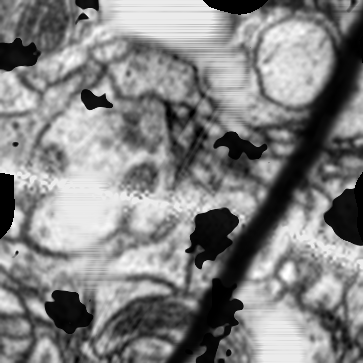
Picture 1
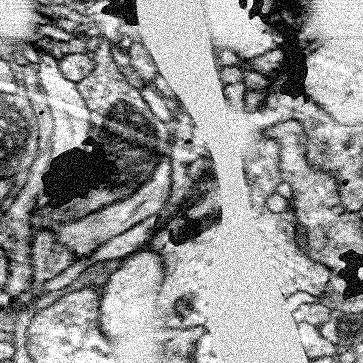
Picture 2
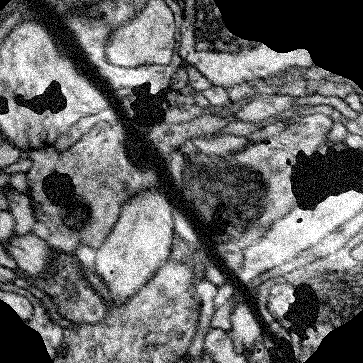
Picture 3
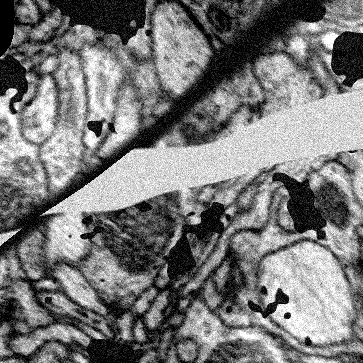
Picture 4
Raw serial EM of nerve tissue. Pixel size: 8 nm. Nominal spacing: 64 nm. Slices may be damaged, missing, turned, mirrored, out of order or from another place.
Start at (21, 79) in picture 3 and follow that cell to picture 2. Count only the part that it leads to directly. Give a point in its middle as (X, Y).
(333, 237)

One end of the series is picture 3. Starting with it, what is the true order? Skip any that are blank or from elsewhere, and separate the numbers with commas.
3, 2, 4, 1

